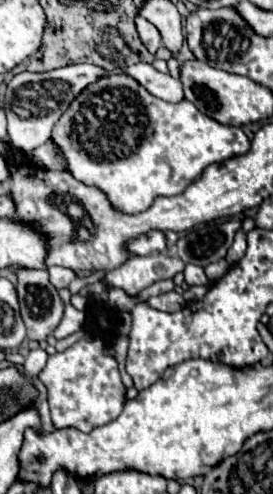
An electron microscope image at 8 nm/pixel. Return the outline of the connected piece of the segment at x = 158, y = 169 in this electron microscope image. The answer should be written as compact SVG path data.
M106 75L98 79L98 83L90 83L54 125L52 141L58 151L62 151L66 169L84 185L104 191L110 205L126 215L146 211L160 195L170 197L182 193L208 165L244 155L250 149L250 141L240 127L228 127L210 119L186 99L180 103L166 103L150 95L150 91L130 79L130 75Z

